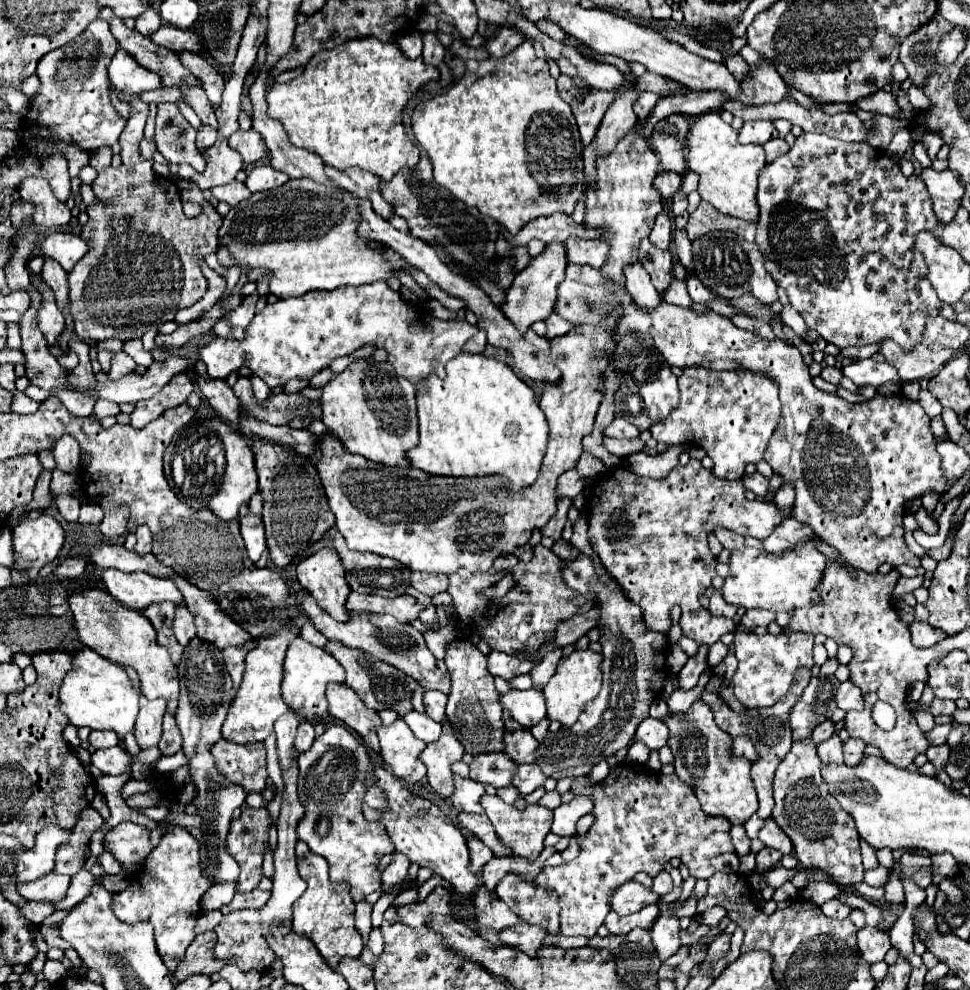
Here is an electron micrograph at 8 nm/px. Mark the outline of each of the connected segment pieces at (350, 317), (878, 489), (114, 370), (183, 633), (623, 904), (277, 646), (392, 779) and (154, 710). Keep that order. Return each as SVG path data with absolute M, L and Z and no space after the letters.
M386 282L344 286L344 290L336 288L330 292L306 292L292 300L276 300L274 304L268 304L246 328L244 340L214 338L208 346L195 352L189 344L171 348L170 352L192 359L190 368L197 361L204 362L212 378L226 378L230 372L246 366L270 388L276 388L292 378L312 378L334 358L348 356L354 350L372 344L388 352L388 362L400 376L418 384L432 374L434 360L442 368L448 360L458 356L464 342L478 332L478 328L470 326L466 320L438 320L430 312L420 316L420 311L421 308L404 302Z
M570 264L566 268L566 278L558 286L558 298L554 304L554 312L558 316L566 318L572 324L596 324L596 316L600 312L612 312L612 308L620 308L620 320L616 320L616 334L648 334L670 366L686 368L702 364L714 370L748 368L752 372L764 372L772 376L780 386L782 418L764 452L764 460L772 466L776 474L782 476L782 484L792 484L792 488L796 490L794 518L814 528L814 532L826 544L836 548L844 556L844 560L858 570L876 572L878 566L884 562L894 568L902 564L914 568L920 566L920 558L914 556L904 542L902 518L906 502L920 498L926 490L936 490L944 494L950 486L940 468L940 454L936 452L936 436L930 430L930 418L918 402L906 398L904 394L878 394L864 402L846 402L836 394L818 390L812 384L808 366L804 364L798 348L784 344L780 338L772 342L762 340L754 332L736 328L728 316L720 316L714 312L698 314L690 308L680 308L666 302L660 302L654 310L646 310L636 306L632 296L628 296L626 288L616 288L612 280L604 280L604 276L600 276L600 270L576 264Z
M122 352L120 354L116 354L116 358L118 360L112 360L112 368L110 368L110 372L108 372L108 378L110 380L120 380L124 374L128 374L128 372L132 372L132 368L130 366L134 366L134 362L132 364L128 364L128 362L122 362Z
M178 606L174 612L174 622L172 622L172 630L176 640L186 646L194 636L196 636L196 626L194 626L194 616L188 612L186 606Z
M630 880L628 884L622 884L620 888L616 888L616 892L612 894L612 904L610 910L614 910L620 916L638 912L642 906L648 904L656 904L658 896L656 892L652 892L650 888L644 888L642 884Z
M284 624L276 634L270 638L262 638L254 650L246 654L246 670L240 684L240 690L228 708L226 722L222 726L222 736L236 744L250 744L250 742L264 742L270 732L274 732L274 722L278 716L288 712L280 696L280 682L282 682L282 662L288 650L288 644L300 634L296 624Z
M374 766L372 784L378 784L384 790L388 812L380 814L374 808L364 808L364 816L368 816L368 820L378 820L378 824L384 824L392 844L396 846L396 852L408 856L410 862L416 862L420 866L430 868L434 874L440 874L454 886L454 892L462 896L474 894L480 884L480 878L468 870L470 860L466 838L450 822L450 818L430 800L414 796L408 788L402 786L402 782L394 774L384 770L382 766Z
M140 696L140 712L136 718L136 740L138 746L150 748L160 742L162 736L162 716L166 710L166 700L146 700L146 696Z

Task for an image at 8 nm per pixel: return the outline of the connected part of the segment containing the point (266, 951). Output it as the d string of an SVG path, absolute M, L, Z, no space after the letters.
M292 748L292 768L288 768L288 776L284 778L284 792L282 792L282 810L280 816L276 820L276 828L278 828L278 848L274 852L274 884L272 884L272 896L270 900L264 904L264 908L260 910L250 910L250 912L230 912L222 918L222 922L214 928L218 934L218 944L214 948L214 956L218 960L228 960L238 964L244 972L248 970L258 970L258 972L266 972L270 968L270 964L274 962L276 954L270 950L264 932L268 932L272 926L276 924L288 924L292 920L292 902L296 898L302 896L302 892L306 890L304 880L300 878L298 870L296 870L296 854L294 854L294 846L298 842L296 836L296 826L300 822L300 818L304 816L304 806L300 804L296 786L298 786L298 760L300 752L296 752Z

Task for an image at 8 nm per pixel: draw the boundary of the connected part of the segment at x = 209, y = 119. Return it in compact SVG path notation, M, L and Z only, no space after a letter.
M182 86L182 90L186 92L186 100L192 106L192 110L198 114L198 118L202 118L202 124L206 124L210 128L218 128L218 120L214 116L214 110L212 110L204 90L202 88L188 88L188 86Z

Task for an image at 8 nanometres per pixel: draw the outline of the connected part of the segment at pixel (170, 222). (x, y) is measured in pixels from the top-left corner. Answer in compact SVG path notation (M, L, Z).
M114 90L114 96L130 104L130 118L119 138L119 144L124 150L122 166L110 166L102 170L92 184L94 194L100 200L108 200L108 204L96 204L98 208L88 206L90 220L86 226L82 226L82 238L88 242L90 250L68 274L68 298L74 318L74 332L78 338L92 338L96 342L108 338L120 338L124 342L142 338L146 330L174 320L178 310L198 302L204 296L208 282L200 272L196 256L206 258L210 252L218 250L218 230L222 226L222 216L204 200L202 191L195 182L189 184L190 201L200 204L203 211L195 218L184 216L176 184L164 176L158 176L152 170L152 160L142 160L138 154L138 144L144 138L148 104L142 102L140 96L124 96L120 90Z

